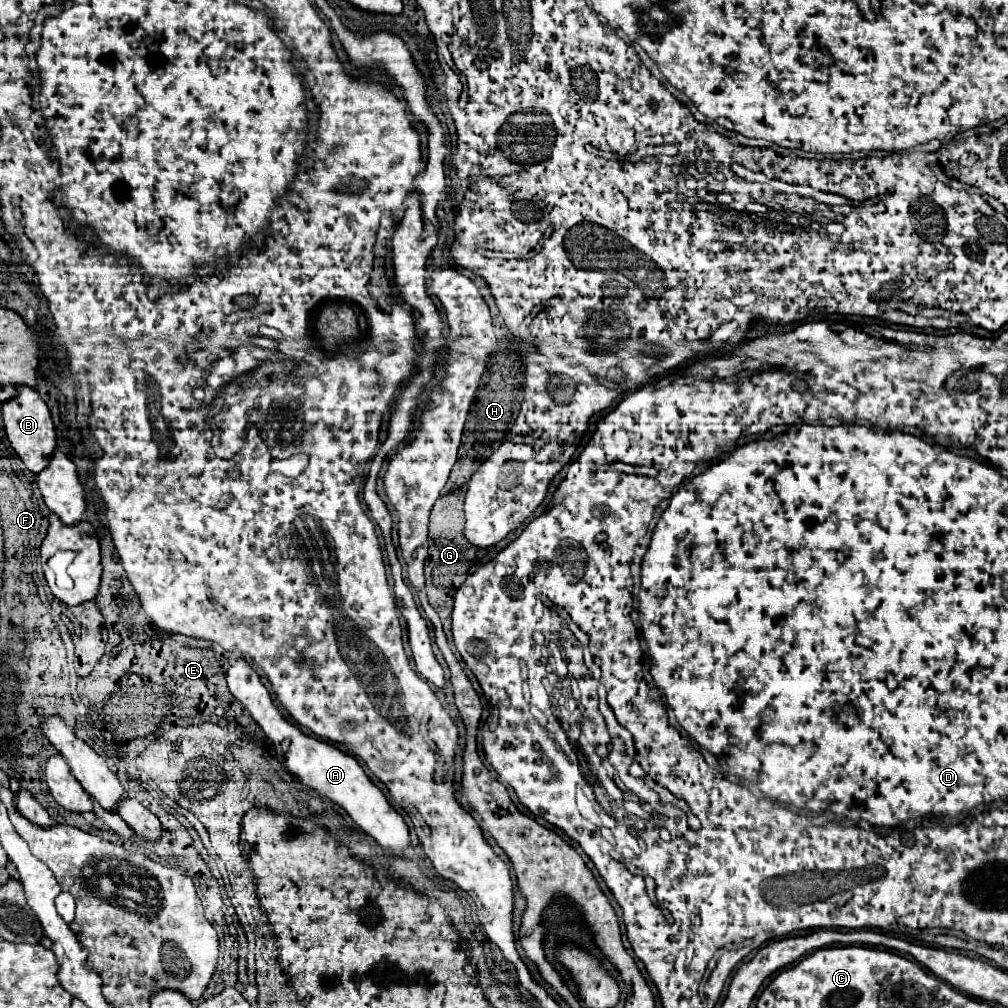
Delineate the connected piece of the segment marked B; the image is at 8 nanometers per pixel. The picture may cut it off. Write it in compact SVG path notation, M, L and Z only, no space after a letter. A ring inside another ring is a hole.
M17 387L15 399L3 403L1 409L3 409L5 431L7 431L11 447L15 449L19 459L25 463L25 467L37 475L41 469L47 467L47 459L53 455L53 451L57 447L57 433L55 433L55 425L53 425L49 407L45 405L45 401L39 397L39 393L35 389Z

